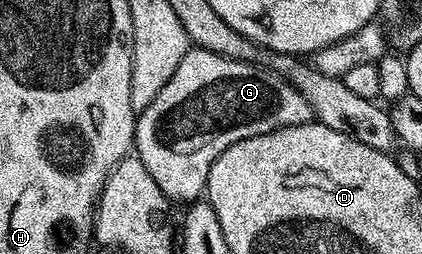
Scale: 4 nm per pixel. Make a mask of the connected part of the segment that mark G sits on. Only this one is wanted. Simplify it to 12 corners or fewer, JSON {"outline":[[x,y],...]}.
{"outline":[[189,47],[134,152],[192,202],[234,142],[313,123],[271,68]]}

